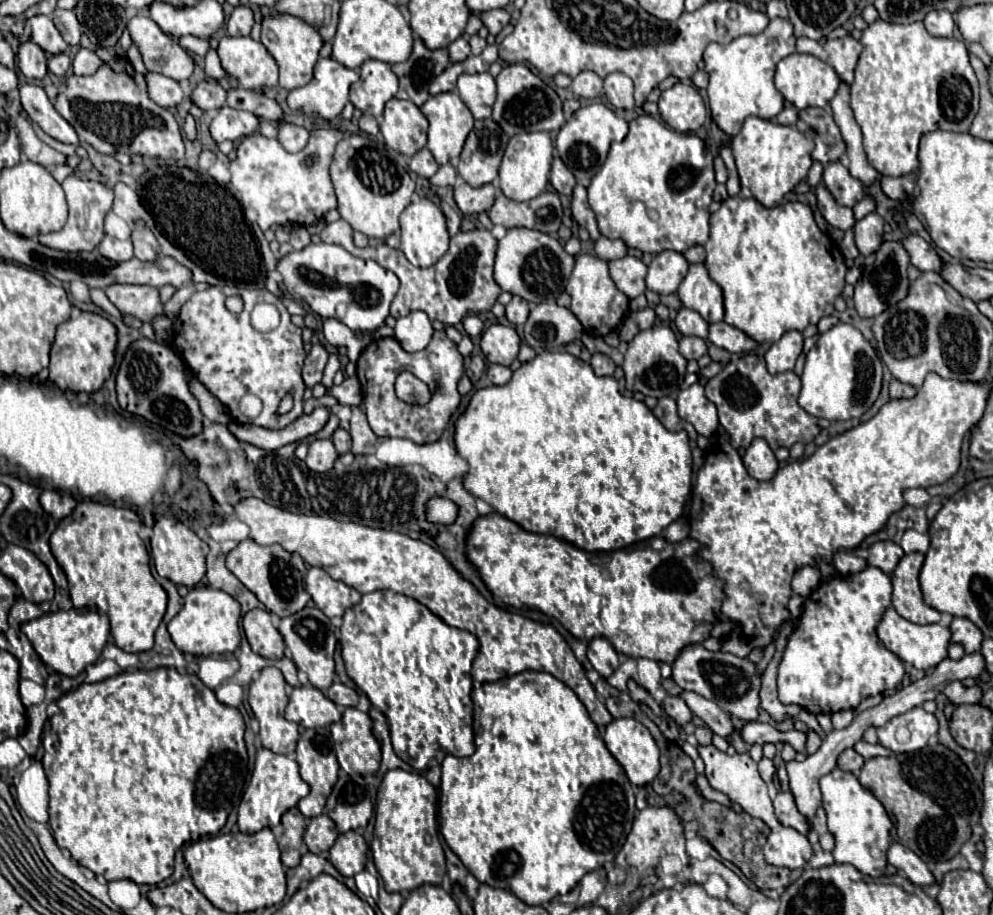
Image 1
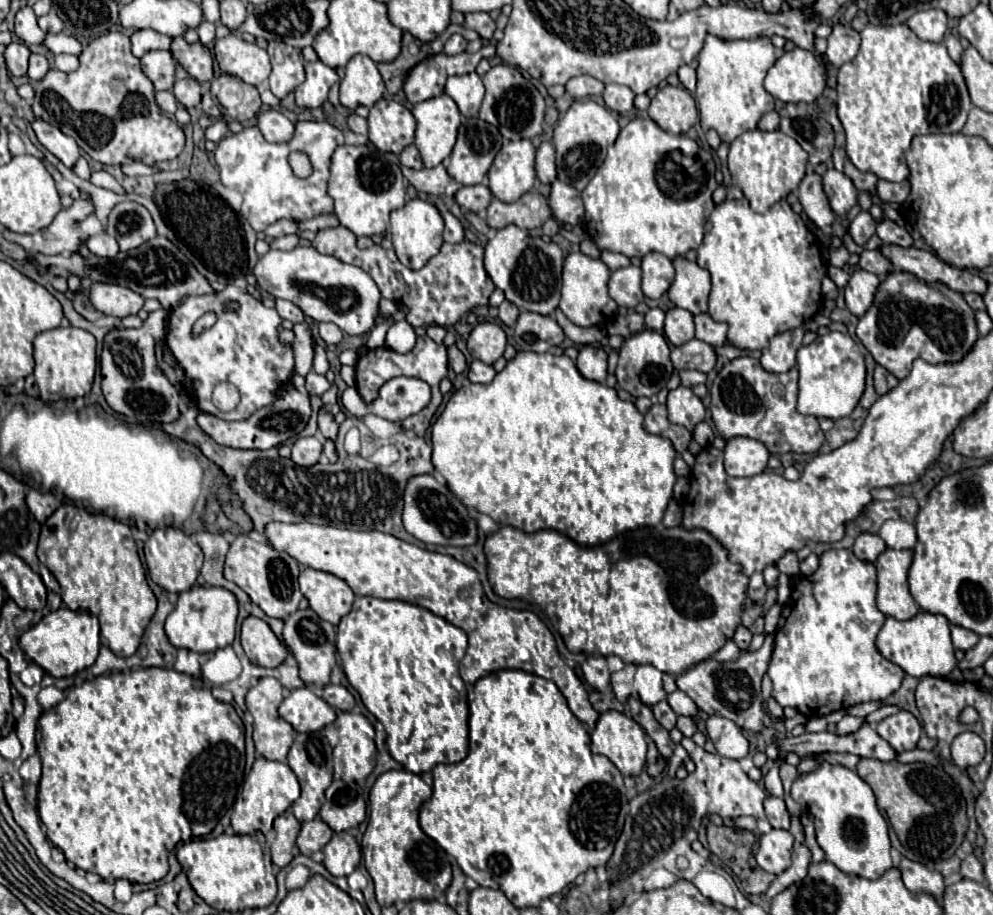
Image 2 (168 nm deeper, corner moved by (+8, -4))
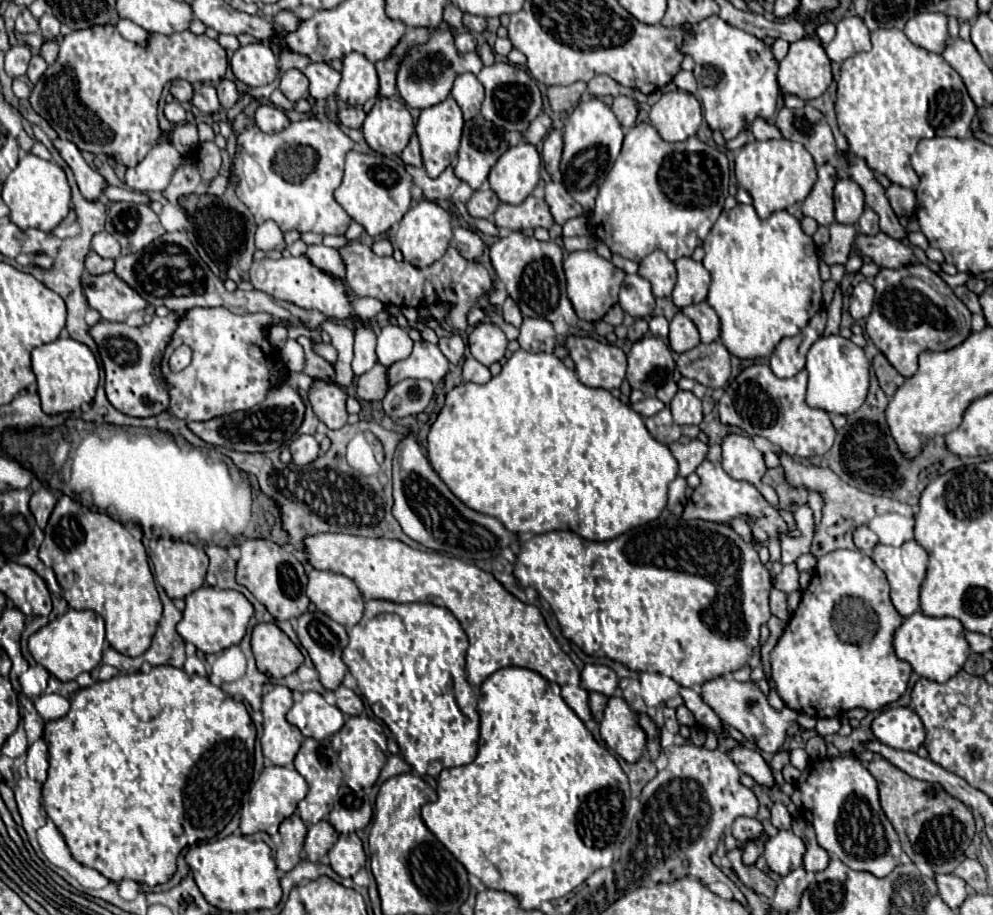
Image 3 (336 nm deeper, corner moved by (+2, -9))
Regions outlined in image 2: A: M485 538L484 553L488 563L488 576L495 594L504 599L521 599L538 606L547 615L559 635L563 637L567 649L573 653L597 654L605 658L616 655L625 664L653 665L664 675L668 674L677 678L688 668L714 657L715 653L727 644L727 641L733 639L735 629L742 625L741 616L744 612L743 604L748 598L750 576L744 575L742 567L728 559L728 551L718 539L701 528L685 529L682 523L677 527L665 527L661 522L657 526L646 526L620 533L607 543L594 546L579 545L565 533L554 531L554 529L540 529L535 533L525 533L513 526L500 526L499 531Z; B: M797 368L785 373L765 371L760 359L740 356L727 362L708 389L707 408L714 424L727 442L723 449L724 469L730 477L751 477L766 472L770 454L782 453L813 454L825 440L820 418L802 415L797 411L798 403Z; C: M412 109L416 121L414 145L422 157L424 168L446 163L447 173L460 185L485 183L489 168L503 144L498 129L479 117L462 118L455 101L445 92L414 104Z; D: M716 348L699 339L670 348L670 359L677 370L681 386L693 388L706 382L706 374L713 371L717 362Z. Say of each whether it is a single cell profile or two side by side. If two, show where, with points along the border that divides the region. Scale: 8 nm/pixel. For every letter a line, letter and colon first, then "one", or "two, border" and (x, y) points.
A: one
B: two, border (725, 439), (735, 436), (748, 436), (758, 440), (770, 453)
C: two, border (462, 118), (455, 141), (446, 163)
D: two, border (679, 372), (682, 369), (695, 369), (705, 374)

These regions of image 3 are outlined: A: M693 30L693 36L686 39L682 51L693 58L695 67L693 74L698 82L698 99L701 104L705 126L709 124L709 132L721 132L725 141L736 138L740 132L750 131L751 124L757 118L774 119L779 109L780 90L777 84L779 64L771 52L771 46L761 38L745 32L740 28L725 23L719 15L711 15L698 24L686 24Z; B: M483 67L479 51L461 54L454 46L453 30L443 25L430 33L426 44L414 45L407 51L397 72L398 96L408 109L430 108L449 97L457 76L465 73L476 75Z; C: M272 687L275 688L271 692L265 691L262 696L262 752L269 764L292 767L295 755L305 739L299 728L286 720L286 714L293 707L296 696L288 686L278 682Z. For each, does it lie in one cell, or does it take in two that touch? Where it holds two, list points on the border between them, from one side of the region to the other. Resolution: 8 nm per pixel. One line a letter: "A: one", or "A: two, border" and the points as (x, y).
A: one
B: one
C: one

